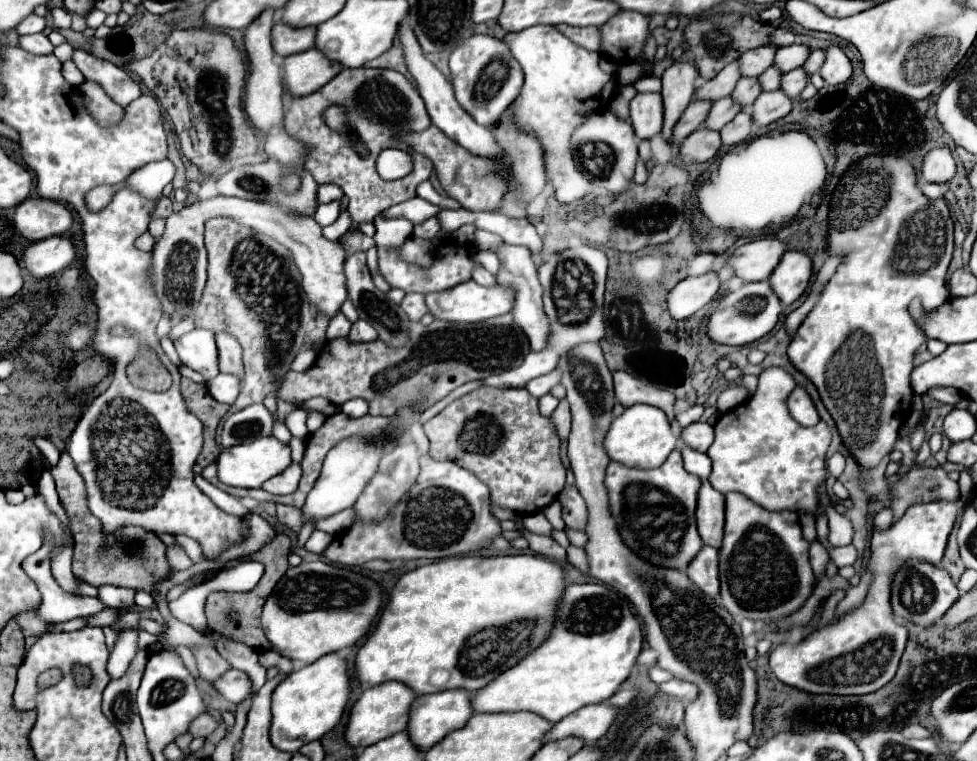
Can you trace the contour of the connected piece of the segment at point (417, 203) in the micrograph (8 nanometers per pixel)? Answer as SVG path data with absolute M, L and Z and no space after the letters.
M416 196L416 198L410 198L408 202L390 206L382 214L384 214L384 218L408 218L410 222L420 224L420 222L432 218L438 210L440 210L440 206L434 206L434 204L430 204L430 202Z

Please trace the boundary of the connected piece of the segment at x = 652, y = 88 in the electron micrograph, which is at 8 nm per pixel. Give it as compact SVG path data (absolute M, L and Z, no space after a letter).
M646 76L638 80L634 87L638 93L661 92L661 78L655 76Z

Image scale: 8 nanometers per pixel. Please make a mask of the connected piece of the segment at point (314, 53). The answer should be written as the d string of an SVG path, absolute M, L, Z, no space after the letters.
M306 50L282 60L284 84L290 96L306 96L330 82L342 68L318 50Z

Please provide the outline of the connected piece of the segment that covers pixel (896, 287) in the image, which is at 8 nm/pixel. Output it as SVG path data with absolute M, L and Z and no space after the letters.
M870 154L860 158L860 162L854 162L844 176L840 178L836 190L832 192L832 200L830 200L830 214L828 214L828 254L830 256L840 256L846 262L840 262L840 266L836 268L834 276L828 280L828 284L824 286L824 292L818 300L818 304L812 308L812 312L806 316L806 320L800 324L800 328L794 332L792 342L788 346L788 356L792 360L792 364L806 374L818 388L822 402L826 404L828 412L832 414L832 418L838 424L840 436L844 440L844 444L848 446L848 450L852 452L852 456L858 460L858 464L862 468L874 468L888 452L892 452L892 446L898 438L898 428L902 426L902 422L908 420L910 414L910 400L912 400L912 392L910 392L910 372L914 368L912 360L914 360L914 352L918 350L918 346L922 346L926 342L924 334L916 328L914 320L908 314L908 304L918 298L922 302L922 306L926 310L934 310L936 306L944 304L950 298L950 292L946 288L946 270L952 258L952 240L954 240L954 224L950 220L950 212L946 206L944 198L936 198L930 200L928 196L922 194L922 190L918 188L918 178L916 178L916 170L912 168L912 164L908 162L908 158L898 156L898 154Z

